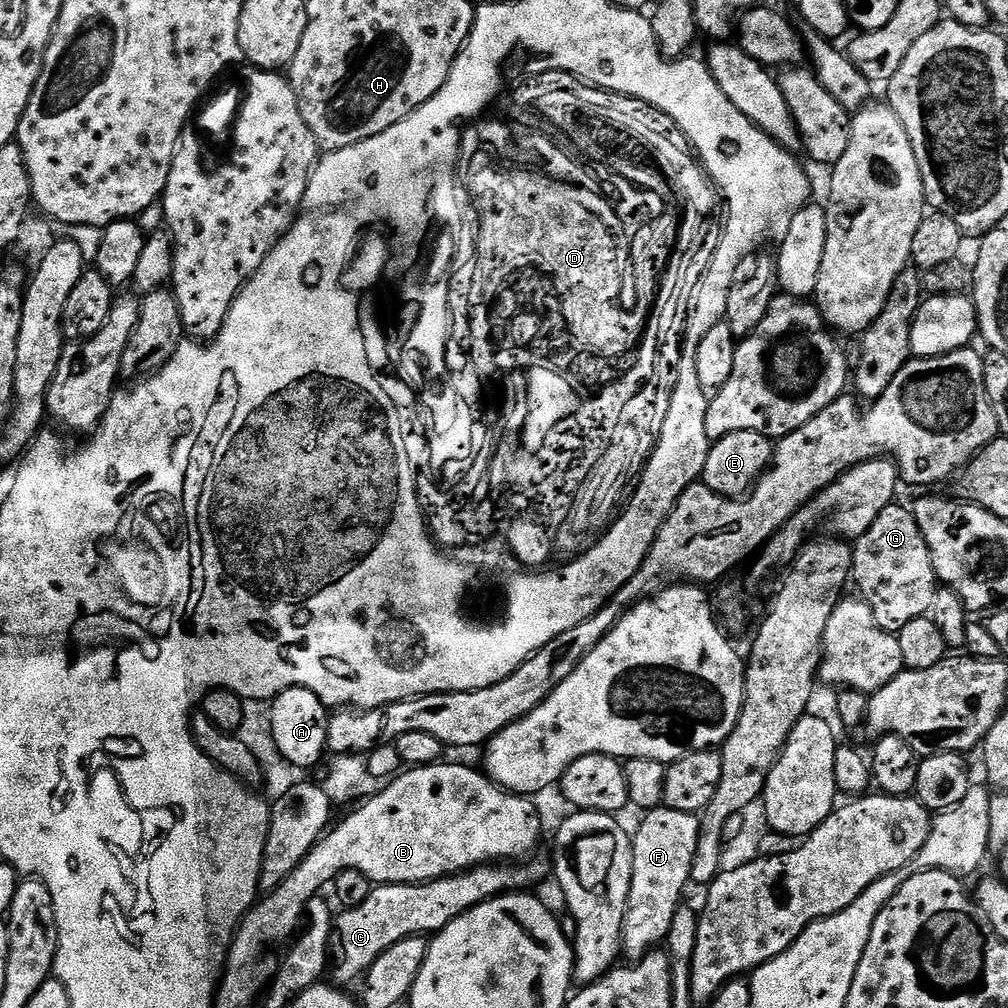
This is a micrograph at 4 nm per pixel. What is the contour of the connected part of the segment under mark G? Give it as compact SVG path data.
M894 502L874 518L874 526L866 530L866 534L855 537L852 549L852 579L851 583L856 584L859 599L865 600L874 614L874 622L882 626L882 630L887 632L900 633L902 626L907 626L909 622L914 622L914 618L927 616L930 605L934 603L934 594L938 587L936 571L930 550L926 546L926 538L918 526L915 515L908 512Z

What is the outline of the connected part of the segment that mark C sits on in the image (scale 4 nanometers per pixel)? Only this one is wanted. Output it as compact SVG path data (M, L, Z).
M536 860L532 865L524 864L528 862L516 862L516 863L508 863L508 862L489 862L487 864L480 865L479 868L470 868L466 872L455 872L452 876L443 876L442 878L438 878L437 880L427 880L425 884L382 884L376 887L373 887L371 894L364 899L364 901L355 906L348 906L343 909L344 913L337 915L334 920L334 943L330 948L330 976L333 981L337 985L340 986L348 986L348 983L351 980L359 981L361 977L365 975L368 971L368 967L370 967L374 961L378 958L378 954L382 954L382 950L390 950L390 946L394 946L394 942L402 942L402 938L410 938L411 936L423 936L425 934L435 934L441 932L443 928L446 927L449 922L455 917L460 916L463 912L468 912L474 906L478 906L482 902L486 902L487 900L492 899L494 896L502 896L505 894L511 894L517 890L532 890L536 883L539 882L540 879L543 878L544 875L549 875L550 868L543 864L542 861Z

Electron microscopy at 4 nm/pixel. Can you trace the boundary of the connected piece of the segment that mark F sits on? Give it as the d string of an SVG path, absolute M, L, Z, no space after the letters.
M663 806L651 809L645 816L632 836L632 881L620 943L623 959L628 962L640 960L667 941L670 922L674 922L674 914L682 906L684 887L689 887L692 878L700 829L696 816Z

